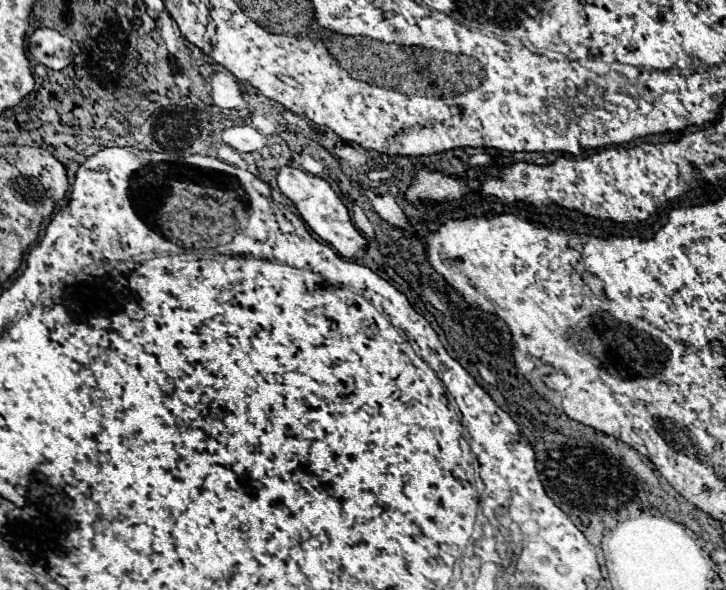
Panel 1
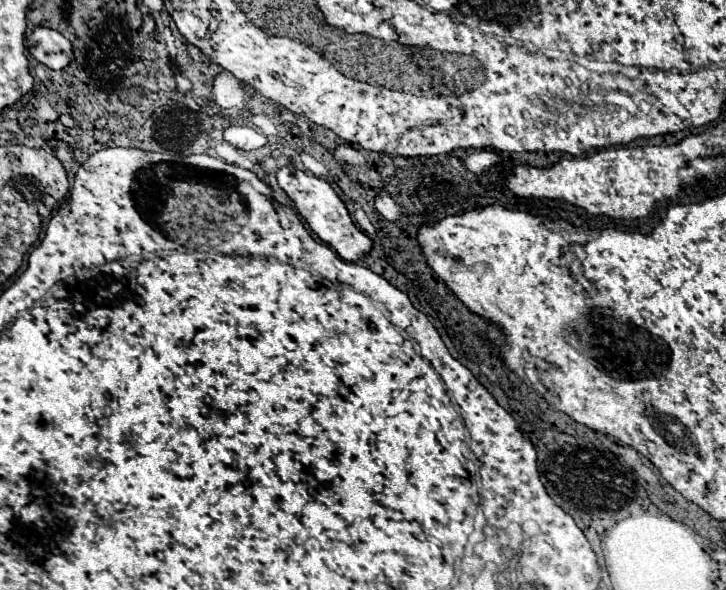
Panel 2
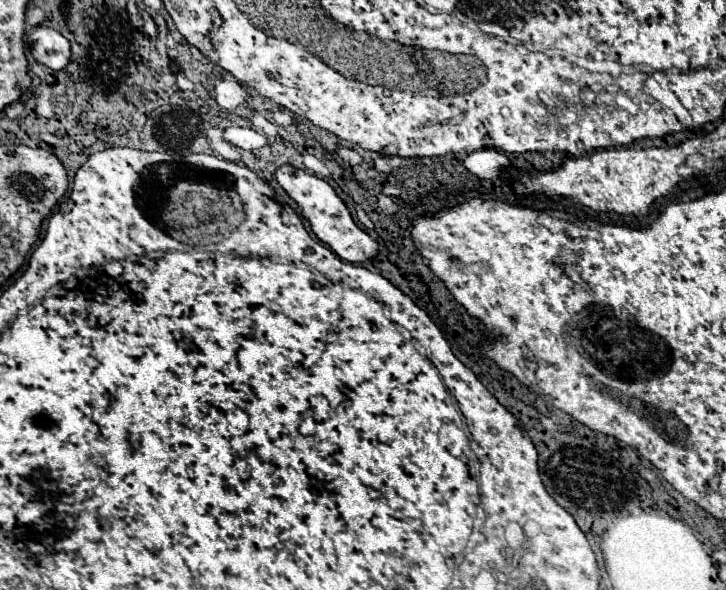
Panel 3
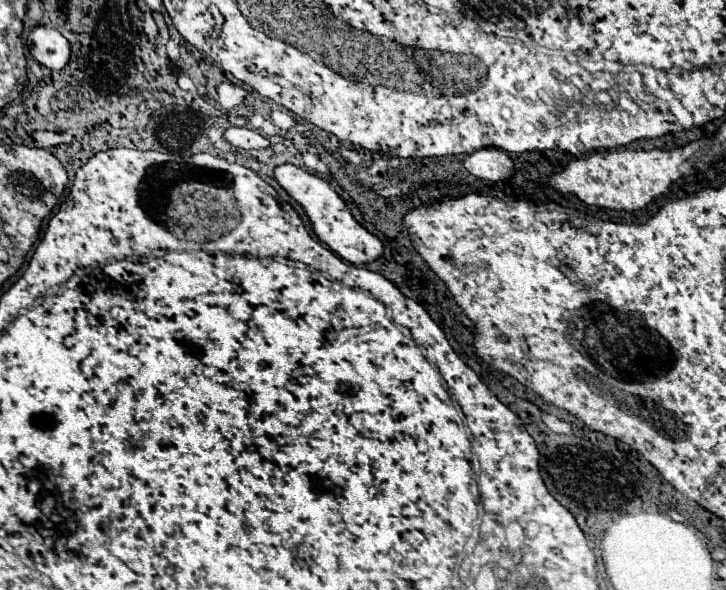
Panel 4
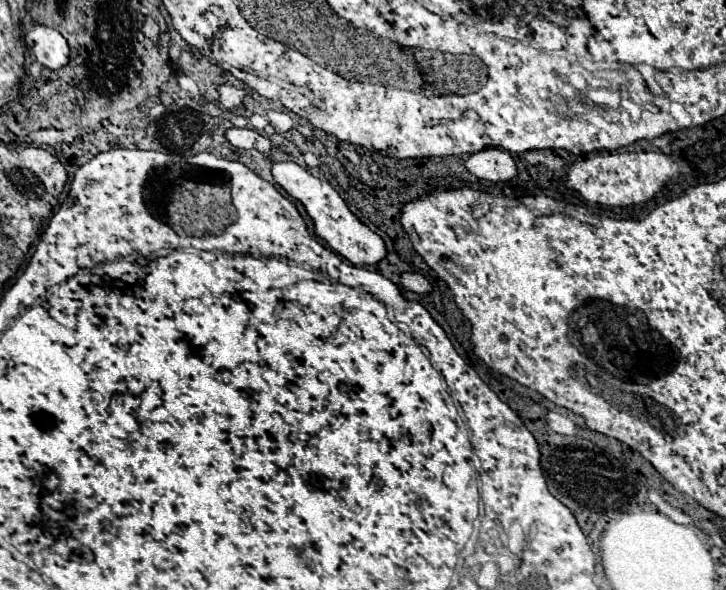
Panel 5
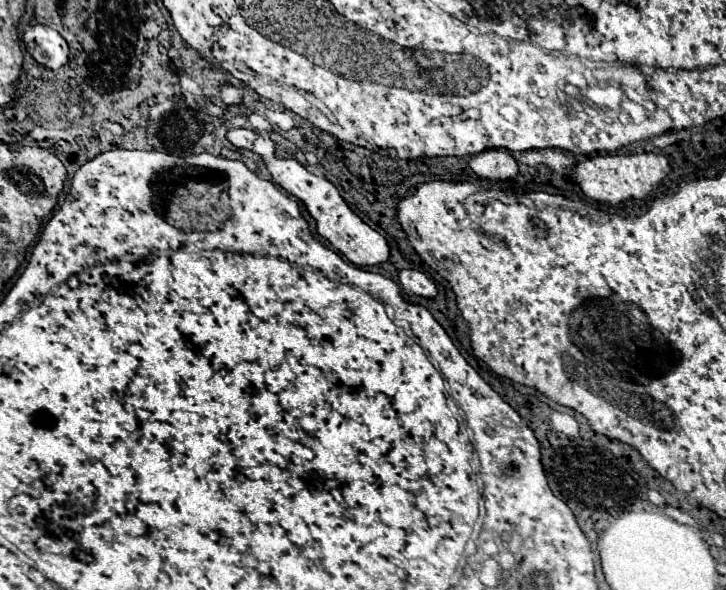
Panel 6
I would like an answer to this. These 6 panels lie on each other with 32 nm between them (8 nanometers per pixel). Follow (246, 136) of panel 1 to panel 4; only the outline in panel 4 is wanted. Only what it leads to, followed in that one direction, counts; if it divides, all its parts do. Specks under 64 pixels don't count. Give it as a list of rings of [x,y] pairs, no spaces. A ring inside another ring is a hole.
[[[228,128],[224,132],[224,138],[236,146],[236,148],[268,148],[270,142],[268,138],[264,138],[262,134],[258,134],[256,130],[250,128]]]

